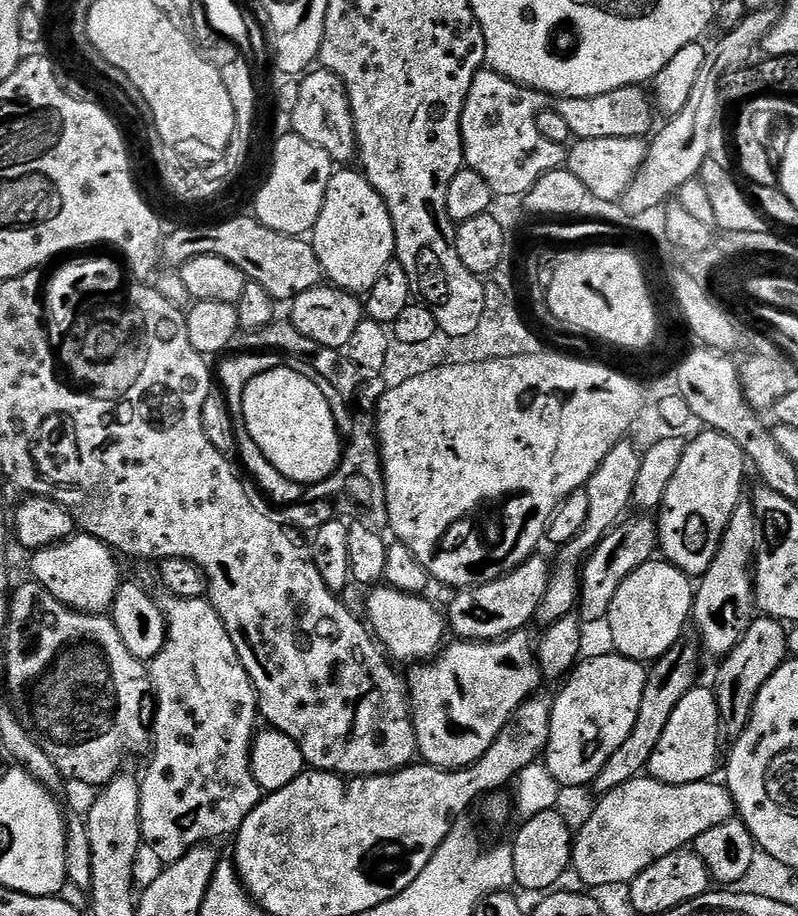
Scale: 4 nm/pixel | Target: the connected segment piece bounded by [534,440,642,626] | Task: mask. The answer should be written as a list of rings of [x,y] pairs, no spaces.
[[[624,440],[614,446],[614,450],[606,454],[602,466],[598,466],[598,470],[594,470],[594,474],[588,479],[586,491],[590,498],[590,510],[586,514],[586,526],[582,526],[582,530],[573,540],[559,545],[557,552],[560,553],[556,556],[556,564],[554,560],[548,573],[546,594],[534,617],[537,625],[540,623],[540,626],[547,626],[558,622],[558,618],[573,615],[580,599],[580,578],[585,560],[600,545],[602,538],[625,519],[624,511],[632,504],[634,482],[638,482],[638,466],[642,455],[629,442]]]

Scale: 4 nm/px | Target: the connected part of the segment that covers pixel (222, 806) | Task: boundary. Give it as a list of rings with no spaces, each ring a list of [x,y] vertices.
[[[168,598],[165,599],[165,601],[163,601],[162,604],[162,611],[168,626],[168,639],[164,648],[150,661],[150,675],[152,678],[152,691],[154,693],[154,723],[150,733],[150,757],[152,756],[152,761],[149,762],[148,769],[145,770],[144,776],[142,775],[142,779],[140,780],[140,835],[143,843],[146,845],[147,851],[149,848],[149,850],[161,860],[159,863],[167,866],[174,862],[178,862],[178,858],[182,858],[187,852],[197,848],[199,844],[212,844],[213,842],[217,842],[216,840],[222,839],[223,836],[229,835],[228,837],[231,837],[233,834],[239,832],[242,822],[246,822],[246,814],[250,814],[250,810],[254,810],[254,806],[258,806],[258,802],[262,799],[262,789],[258,786],[258,782],[252,773],[252,741],[254,739],[254,733],[257,731],[256,720],[258,721],[258,697],[256,694],[256,687],[252,684],[252,679],[246,670],[246,666],[242,666],[242,658],[238,658],[238,650],[234,650],[234,642],[230,642],[230,634],[222,622],[222,618],[218,618],[214,606],[209,604],[207,599],[177,600],[175,598]]]

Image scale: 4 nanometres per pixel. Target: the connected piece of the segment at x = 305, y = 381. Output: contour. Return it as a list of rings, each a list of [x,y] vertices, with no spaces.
[[[269,367],[250,381],[242,398],[242,428],[251,443],[258,446],[273,472],[305,486],[329,480],[342,455],[342,434],[336,428],[330,402],[323,387],[308,376],[292,368]]]

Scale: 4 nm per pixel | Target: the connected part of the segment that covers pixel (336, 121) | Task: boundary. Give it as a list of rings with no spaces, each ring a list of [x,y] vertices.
[[[312,70],[299,81],[298,106],[290,115],[291,131],[297,136],[306,138],[314,146],[326,150],[337,165],[344,166],[347,160],[355,161],[356,127],[352,121],[352,111],[348,105],[348,95],[344,84],[338,76],[327,70]]]

